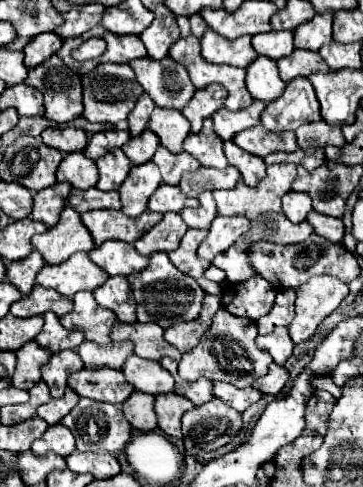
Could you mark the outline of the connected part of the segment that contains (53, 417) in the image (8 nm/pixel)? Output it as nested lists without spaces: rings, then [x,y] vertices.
[[[67,388],[67,392],[65,392],[63,398],[51,400],[51,402],[39,406],[39,408],[37,408],[37,416],[43,418],[49,426],[53,426],[53,424],[61,422],[61,418],[67,416],[77,402],[79,402],[79,396],[77,396],[71,388]]]

